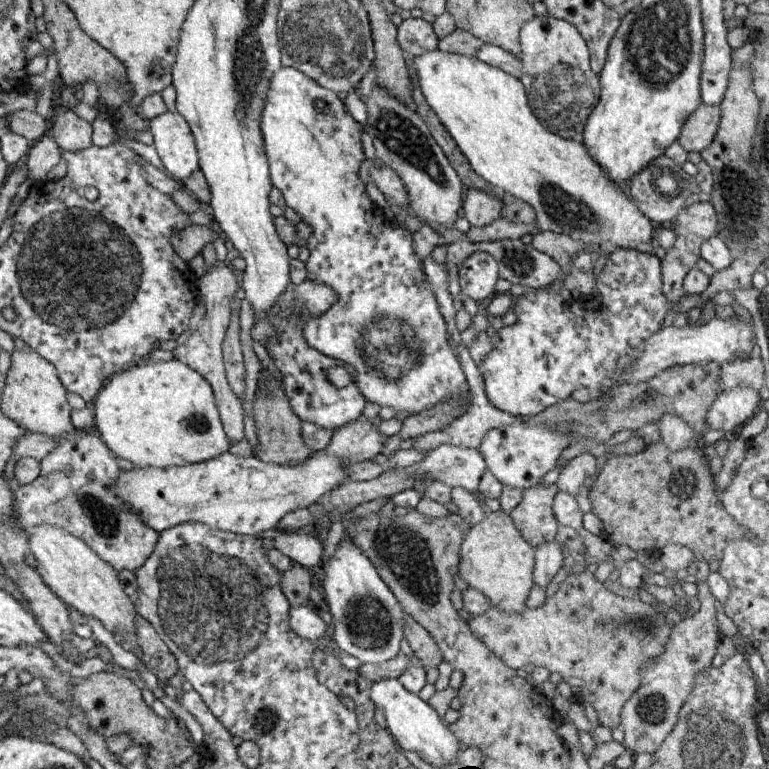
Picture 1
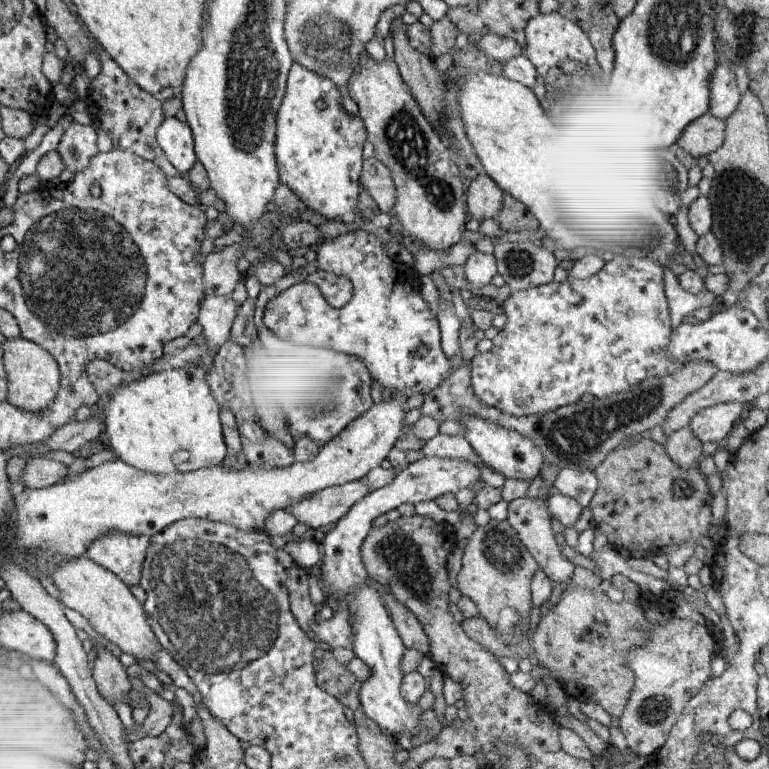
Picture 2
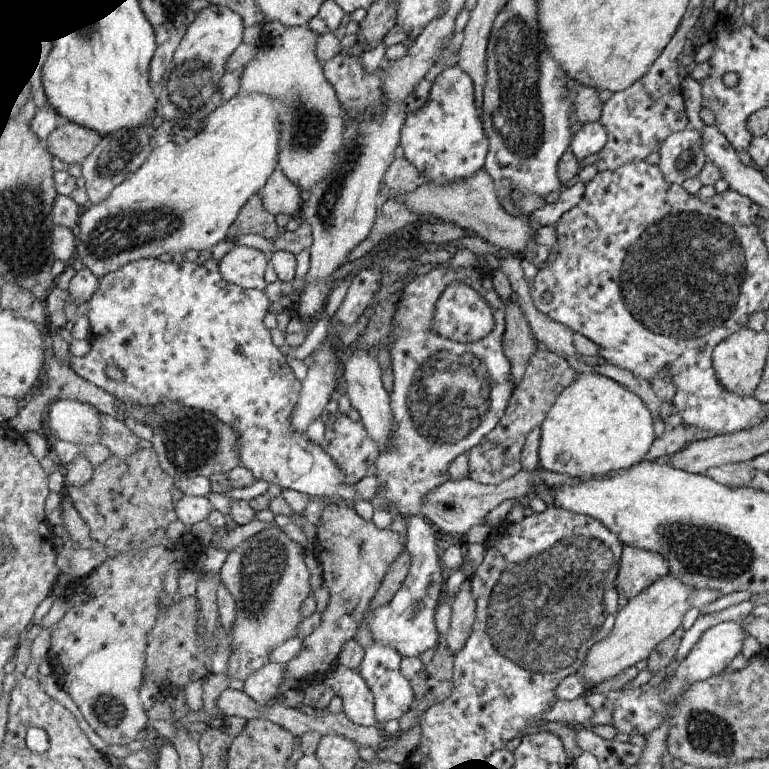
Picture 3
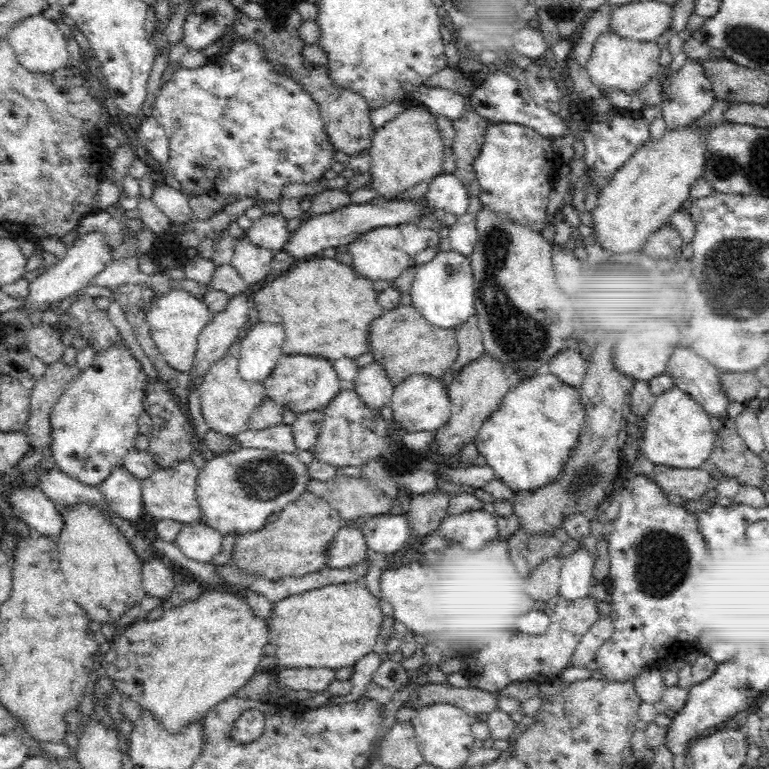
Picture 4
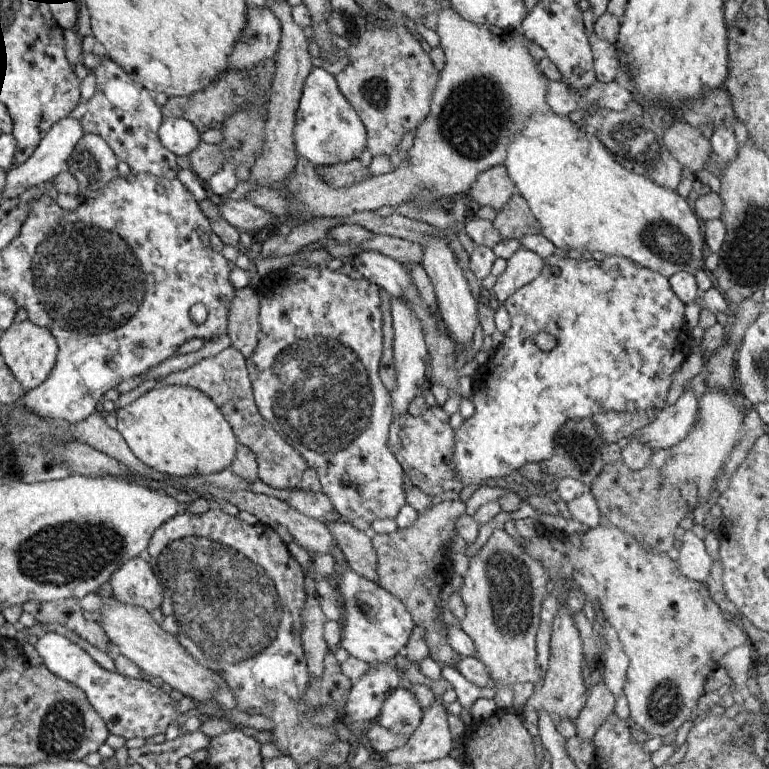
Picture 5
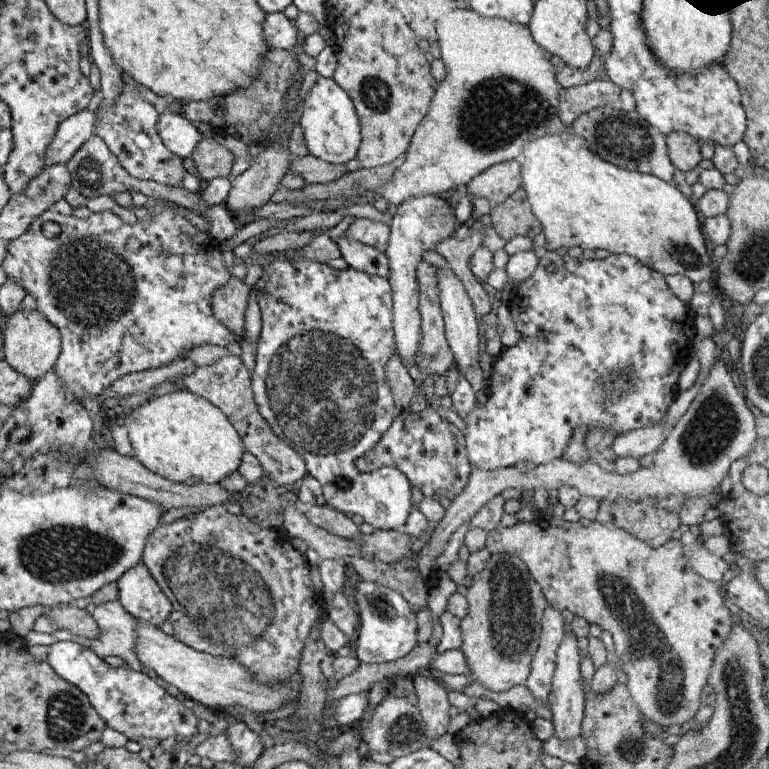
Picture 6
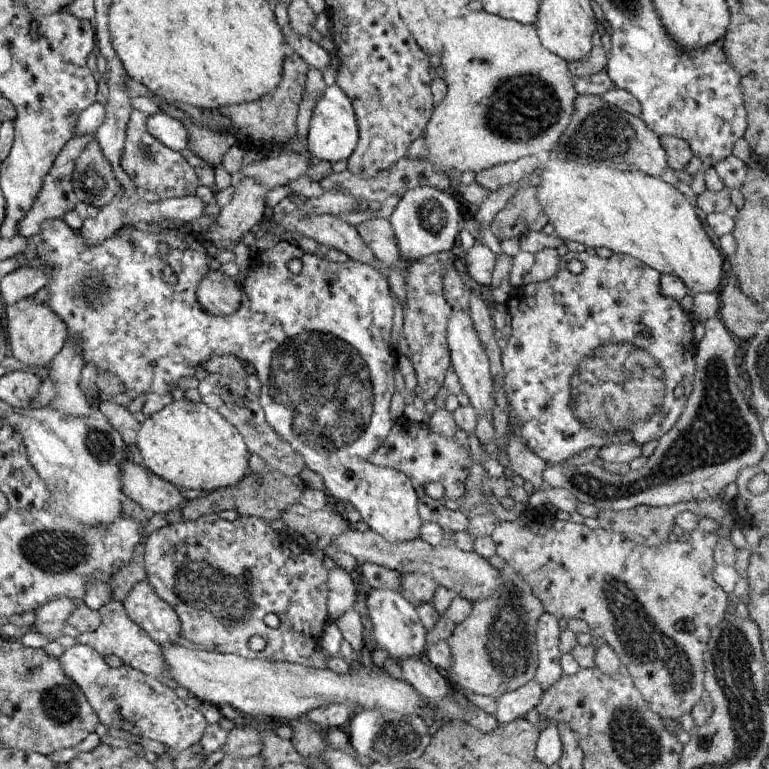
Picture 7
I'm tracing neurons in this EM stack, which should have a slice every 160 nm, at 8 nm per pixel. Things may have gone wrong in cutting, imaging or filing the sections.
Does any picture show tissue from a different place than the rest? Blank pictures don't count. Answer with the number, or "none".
4

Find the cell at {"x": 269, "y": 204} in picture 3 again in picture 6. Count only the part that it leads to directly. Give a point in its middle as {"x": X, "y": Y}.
{"x": 497, "y": 185}

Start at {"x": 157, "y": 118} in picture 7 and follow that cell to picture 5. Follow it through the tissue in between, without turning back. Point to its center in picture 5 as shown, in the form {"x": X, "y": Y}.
{"x": 182, "y": 137}

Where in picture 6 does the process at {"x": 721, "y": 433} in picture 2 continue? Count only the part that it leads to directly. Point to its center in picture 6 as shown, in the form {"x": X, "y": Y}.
{"x": 632, "y": 444}

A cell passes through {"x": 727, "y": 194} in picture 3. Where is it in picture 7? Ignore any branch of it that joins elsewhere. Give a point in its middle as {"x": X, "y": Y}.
{"x": 320, "y": 340}

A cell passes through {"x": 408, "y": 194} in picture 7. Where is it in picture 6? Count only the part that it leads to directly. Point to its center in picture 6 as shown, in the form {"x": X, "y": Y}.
{"x": 418, "y": 227}

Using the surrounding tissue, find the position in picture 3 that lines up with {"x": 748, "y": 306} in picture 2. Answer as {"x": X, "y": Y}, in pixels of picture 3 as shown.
{"x": 20, "y": 306}

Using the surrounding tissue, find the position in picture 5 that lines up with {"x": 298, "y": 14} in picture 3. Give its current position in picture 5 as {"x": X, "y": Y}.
{"x": 470, "y": 14}

